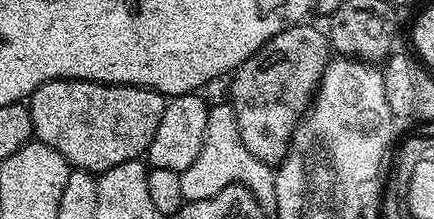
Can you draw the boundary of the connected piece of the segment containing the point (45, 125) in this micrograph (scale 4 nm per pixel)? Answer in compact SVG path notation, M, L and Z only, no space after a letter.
M51 80L42 86L38 86L38 90L32 92L30 99L27 101L27 106L32 115L32 130L39 143L58 150L58 154L66 157L72 168L84 168L87 172L101 174L120 163L139 160L147 153L150 142L154 142L154 134L158 134L158 122L162 122L162 110L165 103L166 97L160 92L155 92L149 88L136 88L133 84L96 84L93 80Z

